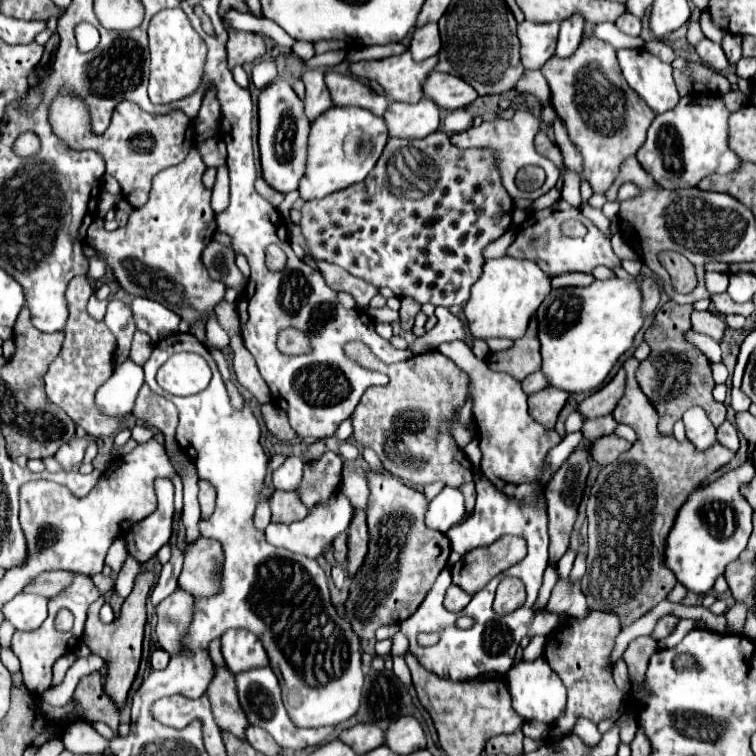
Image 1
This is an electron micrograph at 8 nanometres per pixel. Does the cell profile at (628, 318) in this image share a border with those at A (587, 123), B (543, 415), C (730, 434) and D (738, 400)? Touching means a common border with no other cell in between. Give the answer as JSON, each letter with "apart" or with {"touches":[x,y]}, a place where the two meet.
{"A":"apart","B":{"touches":[559,388]},"C":"apart","D":"apart"}

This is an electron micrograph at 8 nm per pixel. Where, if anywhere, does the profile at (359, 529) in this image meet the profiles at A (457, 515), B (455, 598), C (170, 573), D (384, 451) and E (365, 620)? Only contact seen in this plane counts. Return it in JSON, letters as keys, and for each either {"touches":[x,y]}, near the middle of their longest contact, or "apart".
{"A":"apart","B":"apart","C":"apart","D":"apart","E":{"touches":[368,545]}}

